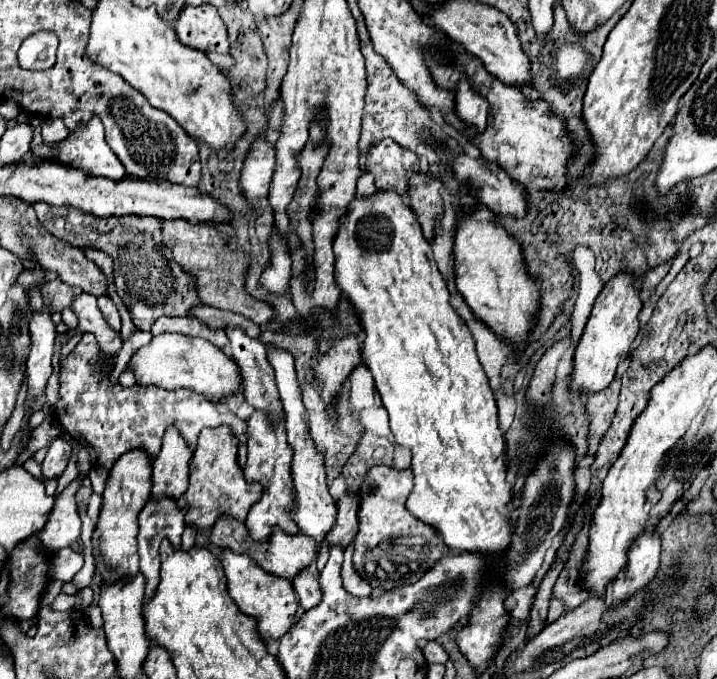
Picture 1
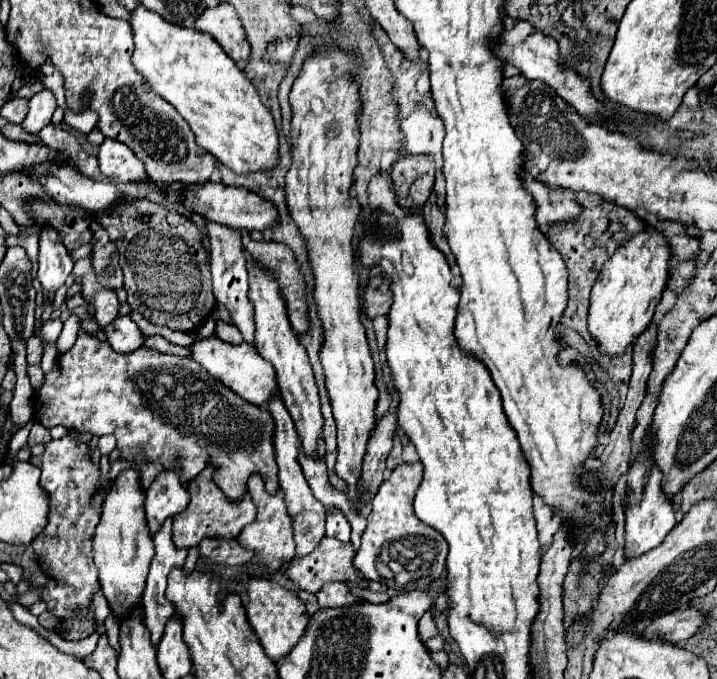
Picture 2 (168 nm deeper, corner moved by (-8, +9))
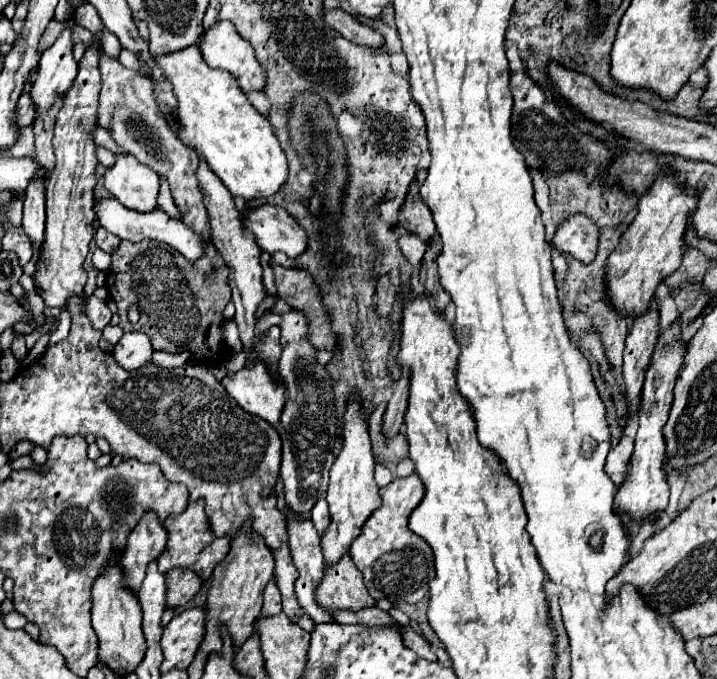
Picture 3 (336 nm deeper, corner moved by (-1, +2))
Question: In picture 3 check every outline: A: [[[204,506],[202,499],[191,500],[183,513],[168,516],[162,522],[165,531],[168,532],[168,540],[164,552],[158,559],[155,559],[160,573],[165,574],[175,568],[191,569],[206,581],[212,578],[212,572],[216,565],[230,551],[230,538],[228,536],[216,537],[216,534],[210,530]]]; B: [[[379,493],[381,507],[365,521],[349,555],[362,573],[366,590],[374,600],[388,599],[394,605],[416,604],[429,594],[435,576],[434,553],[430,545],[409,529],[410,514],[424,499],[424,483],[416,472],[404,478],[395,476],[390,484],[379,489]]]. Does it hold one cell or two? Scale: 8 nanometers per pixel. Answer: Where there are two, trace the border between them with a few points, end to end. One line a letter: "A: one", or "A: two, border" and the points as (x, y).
A: one
B: one

